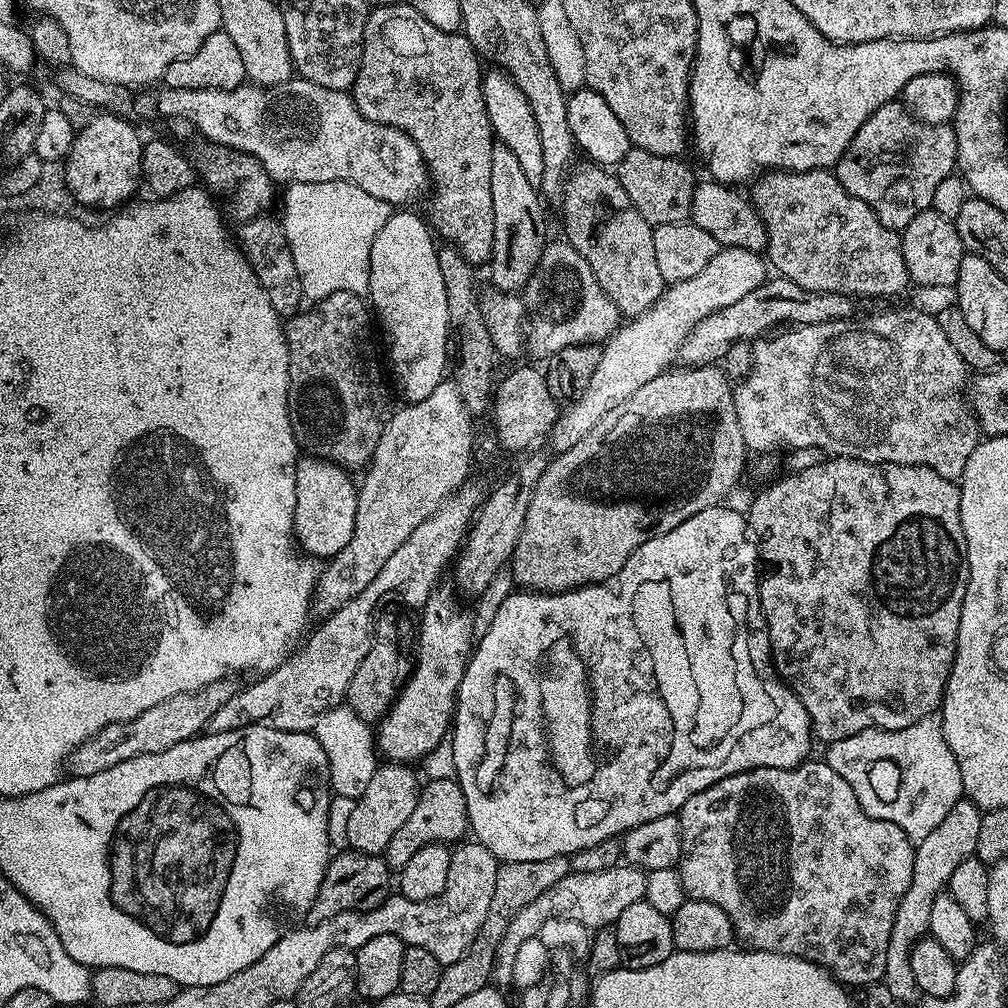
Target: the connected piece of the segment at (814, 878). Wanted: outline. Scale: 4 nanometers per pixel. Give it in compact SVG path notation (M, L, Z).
M809 758L796 768L751 768L733 776L714 782L714 786L706 786L698 794L694 794L681 806L678 813L682 830L682 850L678 871L684 887L685 897L689 900L714 902L726 910L736 931L736 940L745 949L757 952L773 952L797 956L828 969L842 984L875 985L883 981L886 970L886 950L890 946L890 932L898 914L898 906L910 886L910 878L914 874L914 841L894 822L886 822L866 814L858 802L858 794L850 790L850 782L838 774L826 762L820 764L815 758Z

